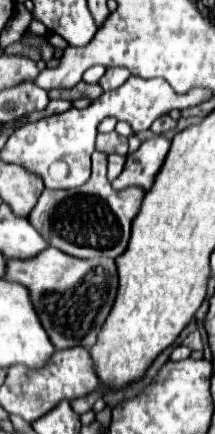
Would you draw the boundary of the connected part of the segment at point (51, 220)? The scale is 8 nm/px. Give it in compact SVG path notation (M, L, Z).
M93 152L93 174L87 184L75 190L43 190L39 202L29 214L29 222L37 228L51 246L75 258L97 258L109 256L117 258L125 252L131 220L139 212L139 204L143 200L145 190L139 186L129 186L123 190L115 190L107 178L105 154Z

